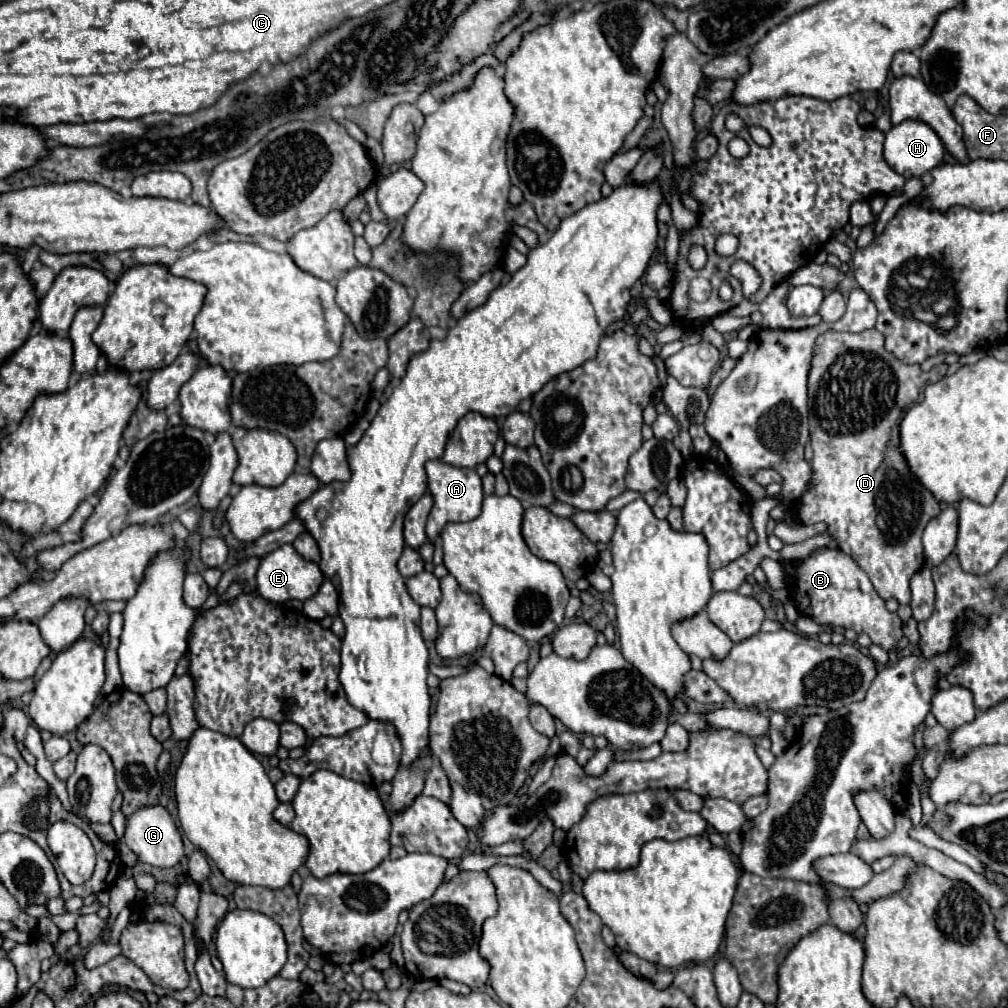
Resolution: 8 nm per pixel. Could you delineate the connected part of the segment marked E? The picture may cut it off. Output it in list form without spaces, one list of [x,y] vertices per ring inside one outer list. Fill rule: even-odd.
[[[282,545],[280,549],[262,557],[256,573],[256,587],[264,599],[274,603],[286,603],[290,599],[306,601],[318,591],[318,587],[322,585],[322,579],[324,575],[318,563],[306,563],[306,559],[302,559],[302,555],[298,555],[298,551],[294,551],[292,545]]]

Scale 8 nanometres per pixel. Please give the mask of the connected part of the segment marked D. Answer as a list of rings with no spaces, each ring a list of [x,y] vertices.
[[[870,329],[862,333],[826,331],[820,335],[808,377],[814,489],[808,489],[794,503],[794,509],[804,525],[826,523],[828,535],[836,539],[836,547],[860,565],[860,569],[870,577],[878,595],[882,599],[894,597],[900,605],[910,603],[910,577],[924,565],[922,531],[928,521],[940,513],[940,503],[914,477],[914,473],[908,471],[908,463],[900,453],[900,439],[896,433],[892,433],[892,429],[898,429],[896,423],[904,417],[902,411],[918,403],[920,389],[942,379],[944,371],[946,365],[938,365],[930,373],[922,373],[920,365],[900,363],[884,349],[884,337],[876,329]]]

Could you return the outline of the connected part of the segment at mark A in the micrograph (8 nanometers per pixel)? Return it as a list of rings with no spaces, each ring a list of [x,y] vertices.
[[[442,459],[428,461],[426,463],[426,475],[428,475],[428,489],[434,497],[434,507],[428,515],[426,535],[434,543],[436,539],[440,539],[440,533],[448,523],[470,521],[480,513],[484,491],[482,491],[482,479],[478,477],[478,473],[474,469],[450,467],[448,463],[442,463]]]

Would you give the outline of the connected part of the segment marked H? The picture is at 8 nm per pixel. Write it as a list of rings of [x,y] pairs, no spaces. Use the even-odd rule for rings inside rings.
[[[902,121],[886,133],[884,141],[884,159],[886,163],[902,177],[922,177],[926,171],[932,171],[944,157],[944,145],[940,137],[922,121]]]

